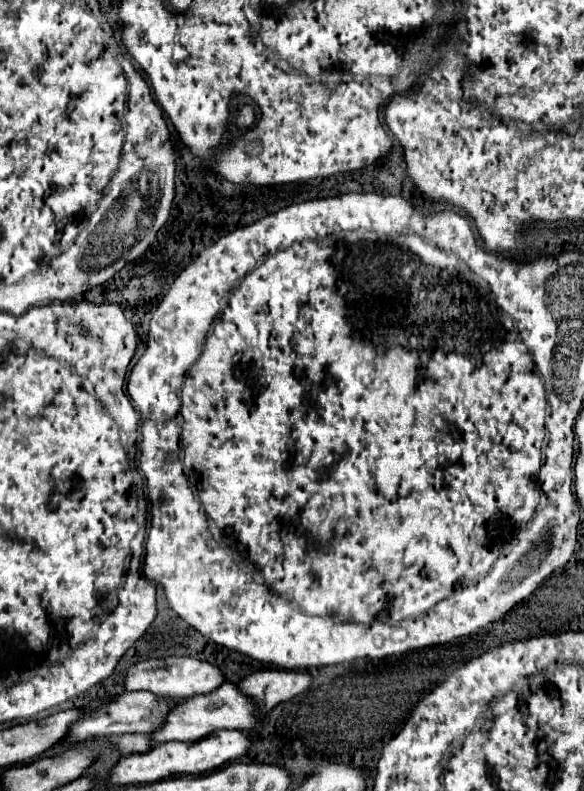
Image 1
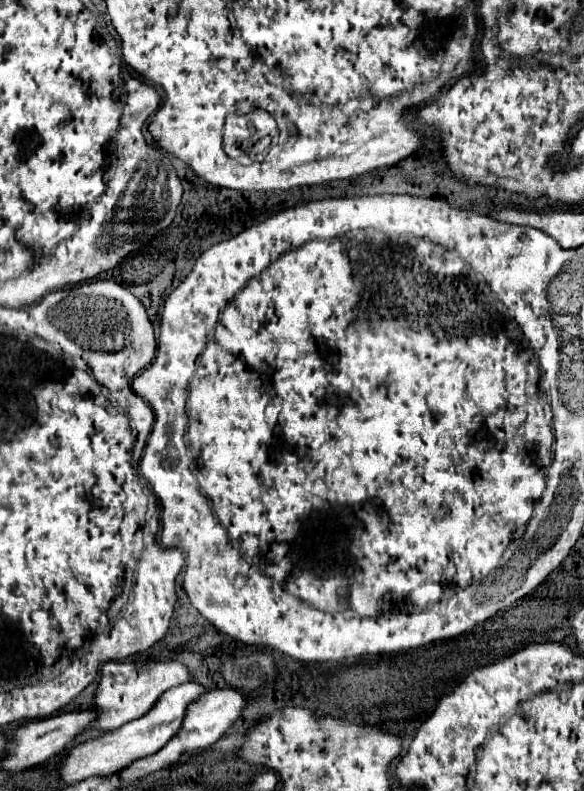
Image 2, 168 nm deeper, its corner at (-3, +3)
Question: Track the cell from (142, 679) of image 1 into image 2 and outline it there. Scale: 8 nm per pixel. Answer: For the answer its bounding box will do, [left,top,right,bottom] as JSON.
[95,659,193,731]

